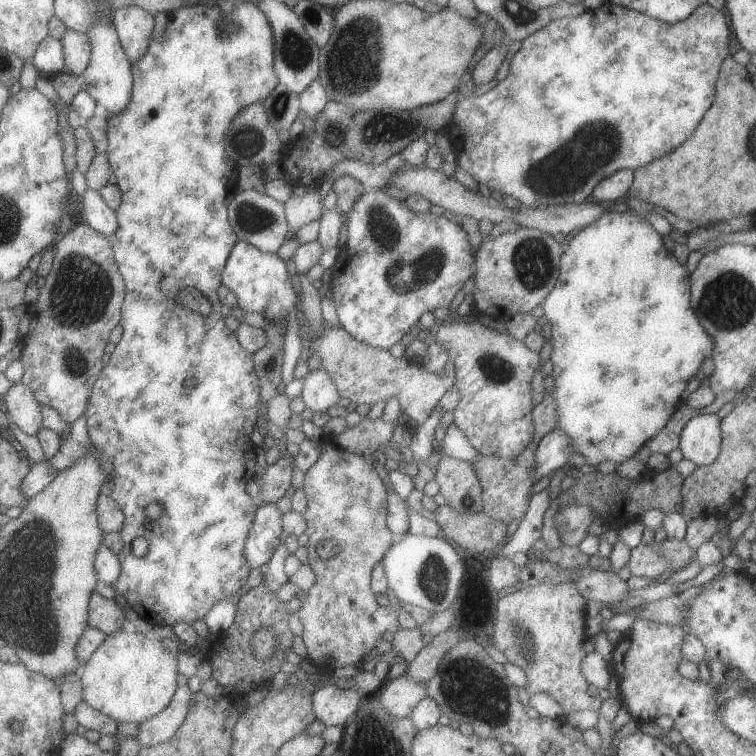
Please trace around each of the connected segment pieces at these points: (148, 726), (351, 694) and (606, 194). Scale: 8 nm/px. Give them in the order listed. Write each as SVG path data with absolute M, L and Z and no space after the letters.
M182 673L177 678L177 689L170 704L162 711L141 723L140 734L136 737L142 747L153 747L170 740L184 719L188 716L192 695L188 687L189 677Z
M324 685L313 693L315 718L328 726L344 726L357 712L362 695L358 689L340 689L337 685Z
M631 169L620 170L596 184L591 199L602 204L623 201L628 196L634 178L635 174Z

